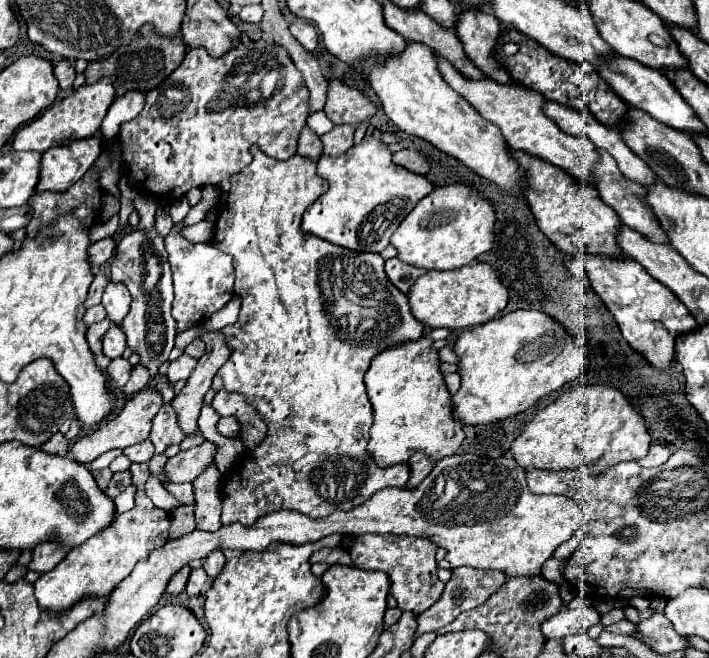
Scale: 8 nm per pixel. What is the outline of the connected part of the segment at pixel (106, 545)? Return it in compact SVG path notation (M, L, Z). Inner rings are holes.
M132 463L130 473L132 473L132 483L136 487L134 509L116 515L116 521L112 523L110 529L92 537L90 541L86 541L86 545L72 549L52 571L40 575L40 579L34 583L40 609L52 615L62 615L86 597L108 597L118 587L118 583L132 573L138 561L146 559L152 549L158 549L166 543L170 515L154 507L154 503L144 493L144 483L150 475L148 465Z

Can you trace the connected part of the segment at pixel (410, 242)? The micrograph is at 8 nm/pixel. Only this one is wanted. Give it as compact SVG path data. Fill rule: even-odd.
M446 185L434 189L418 201L392 233L390 243L398 249L398 259L422 269L458 269L492 249L494 209L466 185Z

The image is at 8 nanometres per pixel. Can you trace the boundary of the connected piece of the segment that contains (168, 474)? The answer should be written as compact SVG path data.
M204 441L202 445L192 447L188 451L180 451L178 455L168 459L162 475L172 483L194 481L194 477L202 473L202 467L214 461L214 453L216 453L216 445L210 441Z

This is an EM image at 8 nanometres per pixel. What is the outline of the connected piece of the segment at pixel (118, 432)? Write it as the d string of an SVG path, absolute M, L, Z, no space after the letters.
M150 385L148 391L142 391L142 393L136 393L134 397L130 397L128 403L124 405L122 413L118 413L112 421L102 423L102 425L98 425L92 433L80 437L80 439L72 445L68 457L72 457L74 461L78 461L78 463L82 463L82 465L88 465L88 463L92 463L96 457L100 457L102 453L106 453L106 451L110 451L110 449L116 449L116 447L126 449L128 445L136 445L137 443L146 441L146 439L150 437L152 419L154 419L154 415L158 413L160 407L162 407L162 397L160 397L160 393L154 393L154 391L152 391L152 385Z

